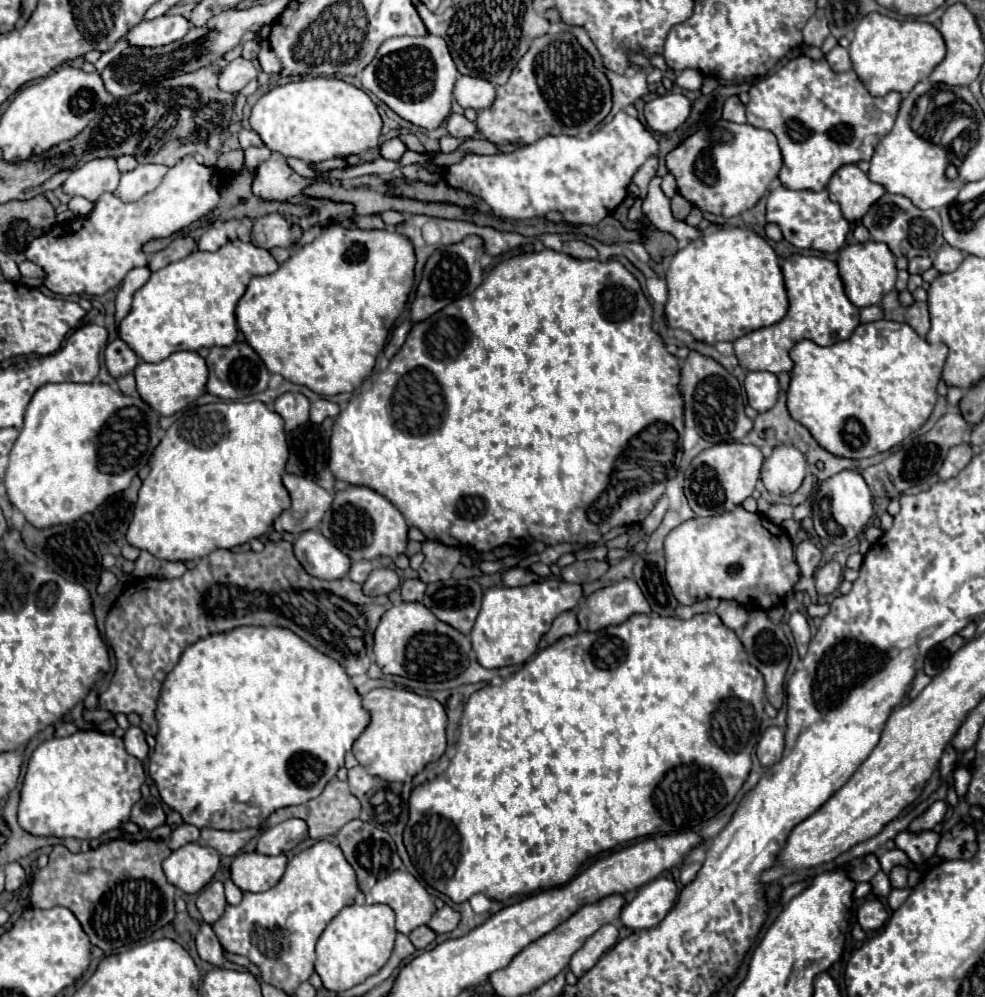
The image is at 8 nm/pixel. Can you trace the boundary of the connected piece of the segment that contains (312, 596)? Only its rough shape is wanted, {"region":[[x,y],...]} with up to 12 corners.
{"region":[[293,543],[217,549],[113,603],[99,707],[155,727],[183,649],[283,627],[367,673],[393,603],[311,577]]}

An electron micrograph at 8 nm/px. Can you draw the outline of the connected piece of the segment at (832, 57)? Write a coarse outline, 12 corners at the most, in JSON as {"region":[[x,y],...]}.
{"region":[[833,47],[825,55],[833,71],[849,71],[851,59],[847,49]]}

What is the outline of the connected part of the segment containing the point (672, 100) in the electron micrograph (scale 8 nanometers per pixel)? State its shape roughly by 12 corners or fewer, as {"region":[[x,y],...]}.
{"region":[[667,93],[645,105],[647,127],[659,135],[685,123],[692,102]]}

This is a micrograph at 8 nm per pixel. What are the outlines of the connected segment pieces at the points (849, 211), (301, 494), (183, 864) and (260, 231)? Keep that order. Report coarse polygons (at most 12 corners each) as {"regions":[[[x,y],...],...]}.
{"regions":[[[857,165],[839,167],[827,191],[847,221],[885,193]],[[291,473],[283,485],[291,507],[275,529],[293,535],[317,529],[333,495]],[[187,843],[163,861],[183,893],[199,893],[217,873],[219,853]],[[279,213],[259,217],[253,245],[293,249],[303,229]]]}

